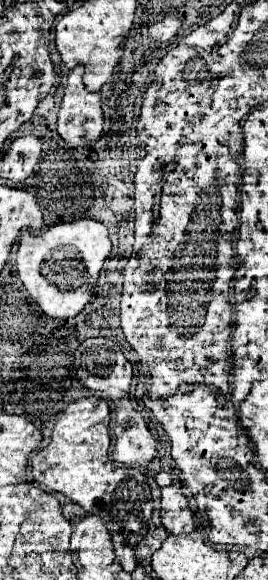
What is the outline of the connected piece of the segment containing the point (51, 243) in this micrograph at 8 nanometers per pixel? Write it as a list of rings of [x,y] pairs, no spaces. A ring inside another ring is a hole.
[[[90,218],[60,222],[50,226],[44,234],[22,232],[16,254],[16,270],[24,286],[26,280],[34,286],[36,304],[44,310],[44,314],[52,318],[72,318],[88,304],[98,282],[98,272],[110,250],[112,244],[102,222]]]

